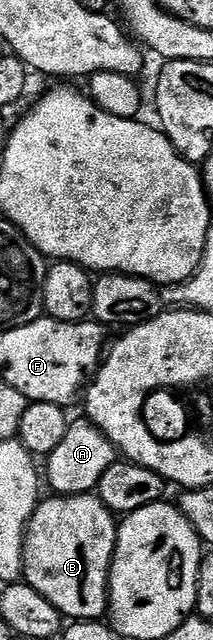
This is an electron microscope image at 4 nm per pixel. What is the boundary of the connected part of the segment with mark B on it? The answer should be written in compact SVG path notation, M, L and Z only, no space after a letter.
M50 494L39 503L26 526L26 541L22 547L22 571L25 583L30 584L63 617L71 621L102 620L108 612L108 585L114 547L118 541L115 513L109 512L97 495L60 496Z

